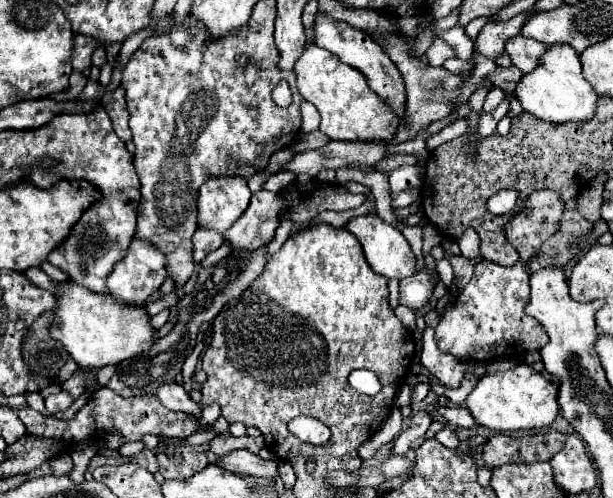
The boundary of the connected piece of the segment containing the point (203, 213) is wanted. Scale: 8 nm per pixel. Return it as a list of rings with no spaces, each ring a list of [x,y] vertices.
[[[211,176],[203,182],[197,198],[197,224],[223,234],[245,212],[251,200],[247,178]]]

